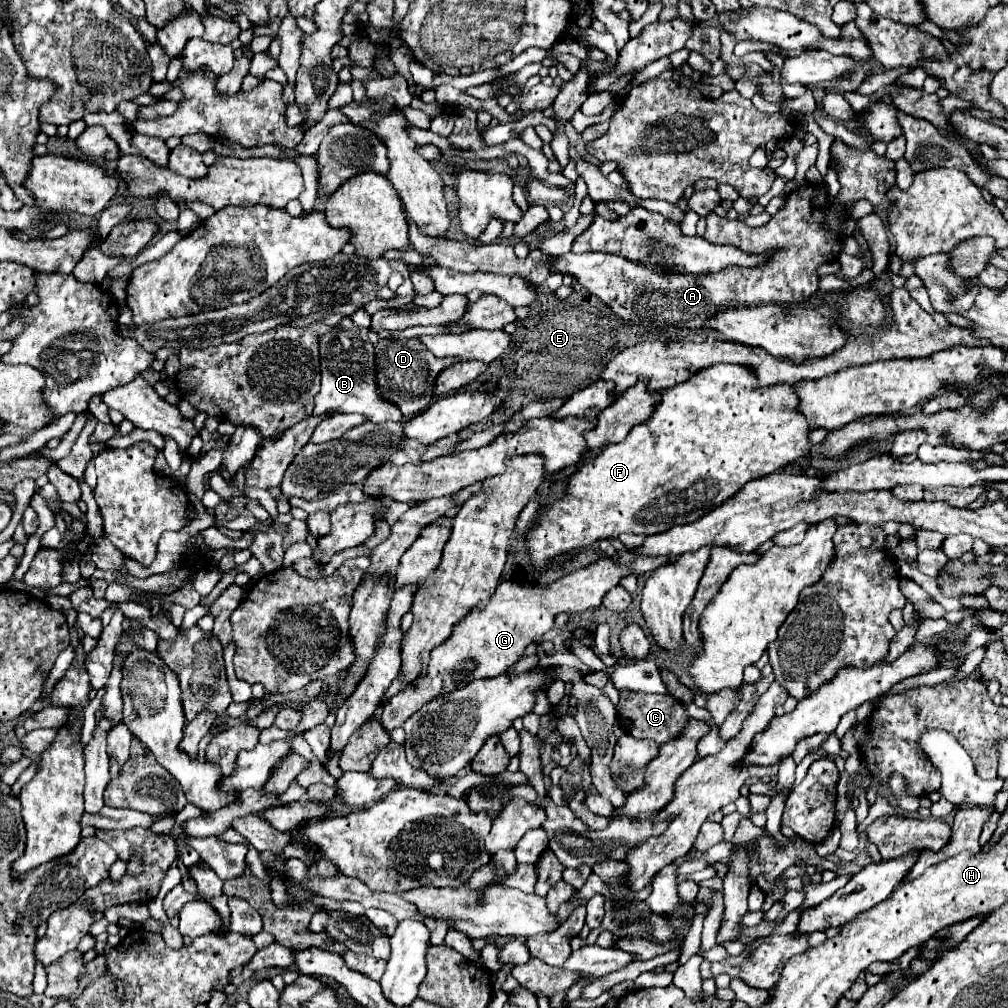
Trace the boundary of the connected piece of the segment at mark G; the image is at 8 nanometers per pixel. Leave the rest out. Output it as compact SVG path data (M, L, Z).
M637 555L635 561L623 565L619 561L611 559L597 559L595 563L573 571L565 575L563 579L547 585L547 587L525 587L515 581L501 581L487 605L487 609L479 609L479 613L471 613L459 629L455 629L455 637L447 641L447 645L439 645L439 649L431 651L431 661L427 675L417 681L417 685L411 685L411 689L405 689L397 693L385 707L381 715L381 723L387 731L393 731L395 727L401 727L417 709L421 709L427 701L451 693L463 685L467 685L471 679L487 679L497 677L499 673L505 673L511 665L515 665L529 643L543 643L543 635L553 627L553 619L569 611L569 615L583 613L587 609L597 609L601 605L603 595L619 585L619 581L627 575L645 575L647 571L655 571L657 567L665 565L667 557L643 557Z

